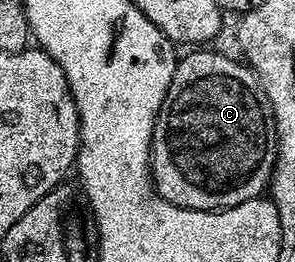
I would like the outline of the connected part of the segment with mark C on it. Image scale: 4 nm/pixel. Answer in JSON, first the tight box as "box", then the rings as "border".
{"box":[151,49,277,211],"border":[[[193,49],[190,55],[182,54],[177,61],[175,77],[171,77],[171,85],[167,89],[167,97],[159,109],[159,117],[155,121],[153,130],[153,153],[151,156],[151,170],[153,183],[157,192],[171,205],[184,207],[187,211],[223,211],[227,207],[238,207],[243,201],[251,201],[266,194],[273,177],[273,167],[277,164],[277,126],[271,119],[271,108],[265,102],[265,95],[261,92],[261,83],[257,74],[241,59],[223,57],[212,49]]]}

